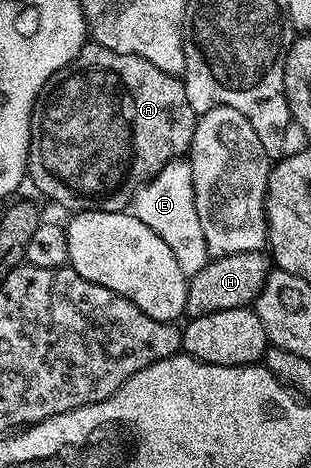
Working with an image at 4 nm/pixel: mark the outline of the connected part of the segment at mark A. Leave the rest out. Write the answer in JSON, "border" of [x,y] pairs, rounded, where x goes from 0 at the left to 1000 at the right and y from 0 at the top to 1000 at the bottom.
{"border":[[[283,90],[238,128],[161,173],[100,244],[100,310],[87,376],[177,436],[225,449],[389,453],[434,425],[434,408],[550,342],[611,318],[633,241],[595,209],[585,173],[505,150],[428,115],[376,115]]]}

